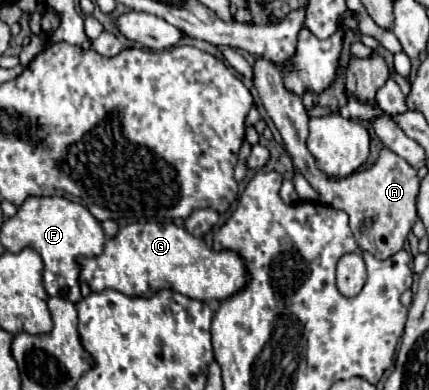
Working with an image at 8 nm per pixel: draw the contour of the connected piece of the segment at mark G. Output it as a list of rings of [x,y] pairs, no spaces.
[[[172,222],[126,224],[116,232],[116,236],[106,240],[104,252],[100,256],[76,258],[76,264],[80,268],[80,282],[86,282],[92,292],[112,288],[112,290],[118,290],[118,292],[128,294],[128,296],[150,296],[156,290],[172,288],[174,292],[180,292],[188,298],[210,302],[210,300],[224,300],[248,284],[248,272],[246,272],[246,266],[244,266],[244,260],[240,258],[240,254],[230,252],[230,250],[216,252],[216,250],[208,248],[202,238],[192,236],[190,232],[186,232],[184,228],[180,228]]]

